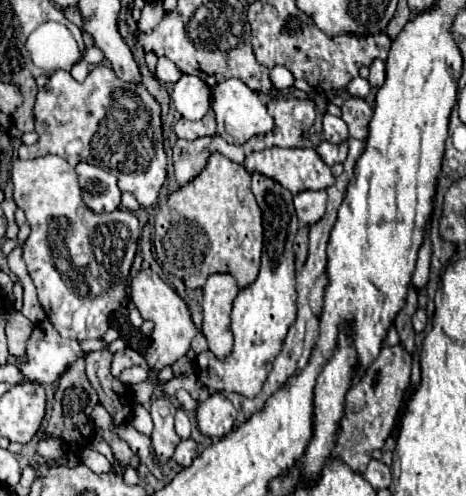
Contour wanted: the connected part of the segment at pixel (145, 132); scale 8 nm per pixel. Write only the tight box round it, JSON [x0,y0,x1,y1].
[20,64,166,208]

